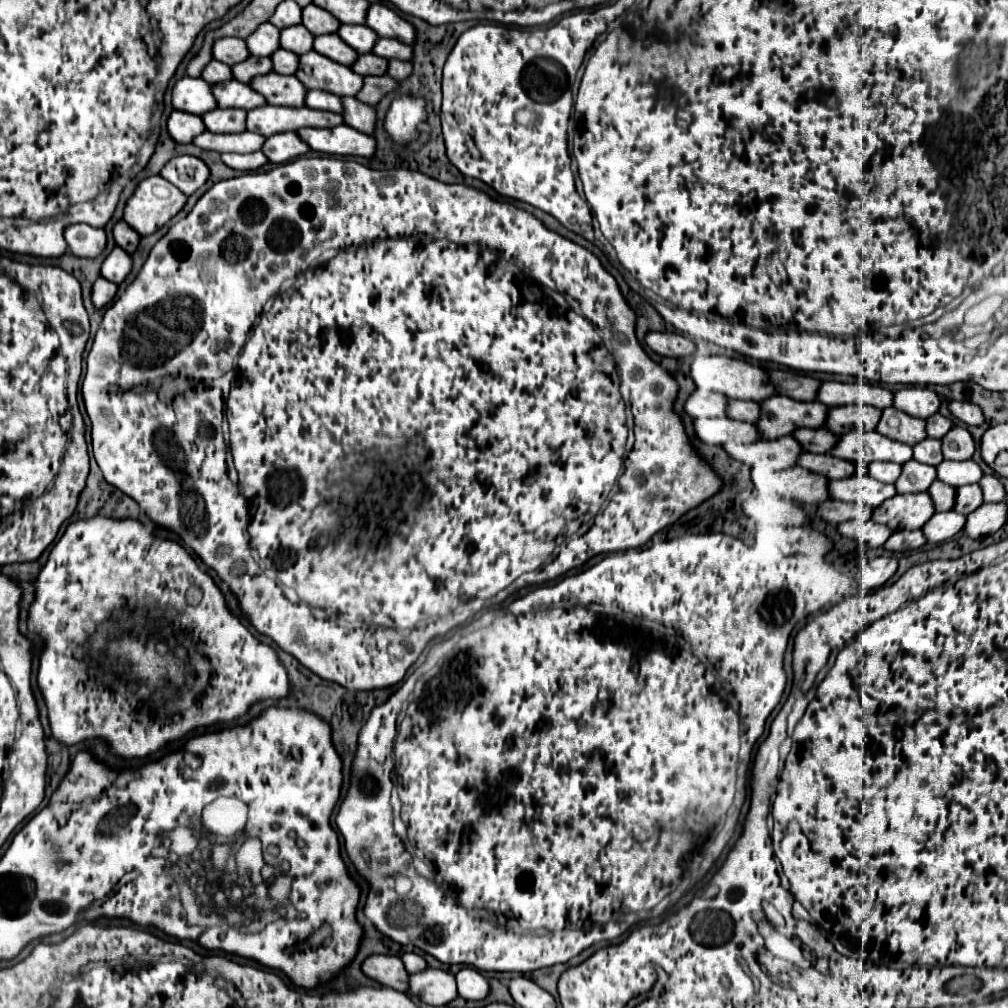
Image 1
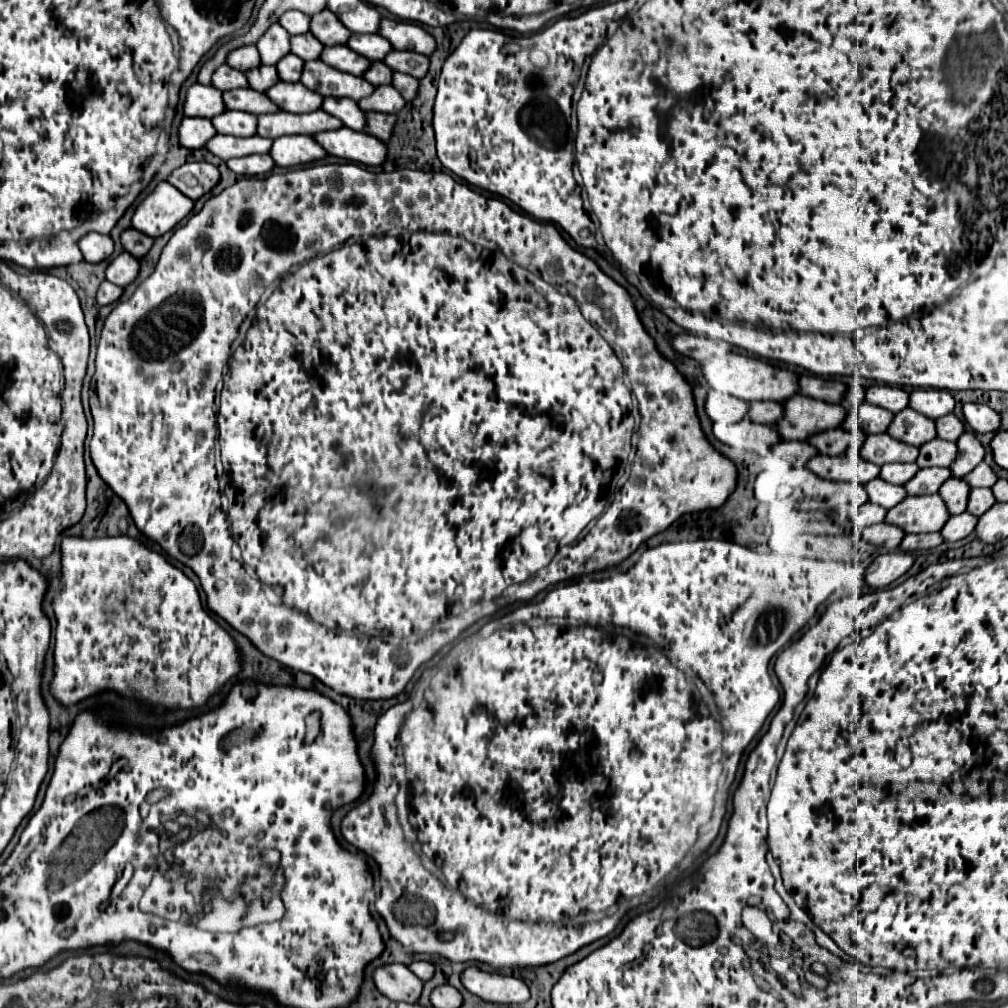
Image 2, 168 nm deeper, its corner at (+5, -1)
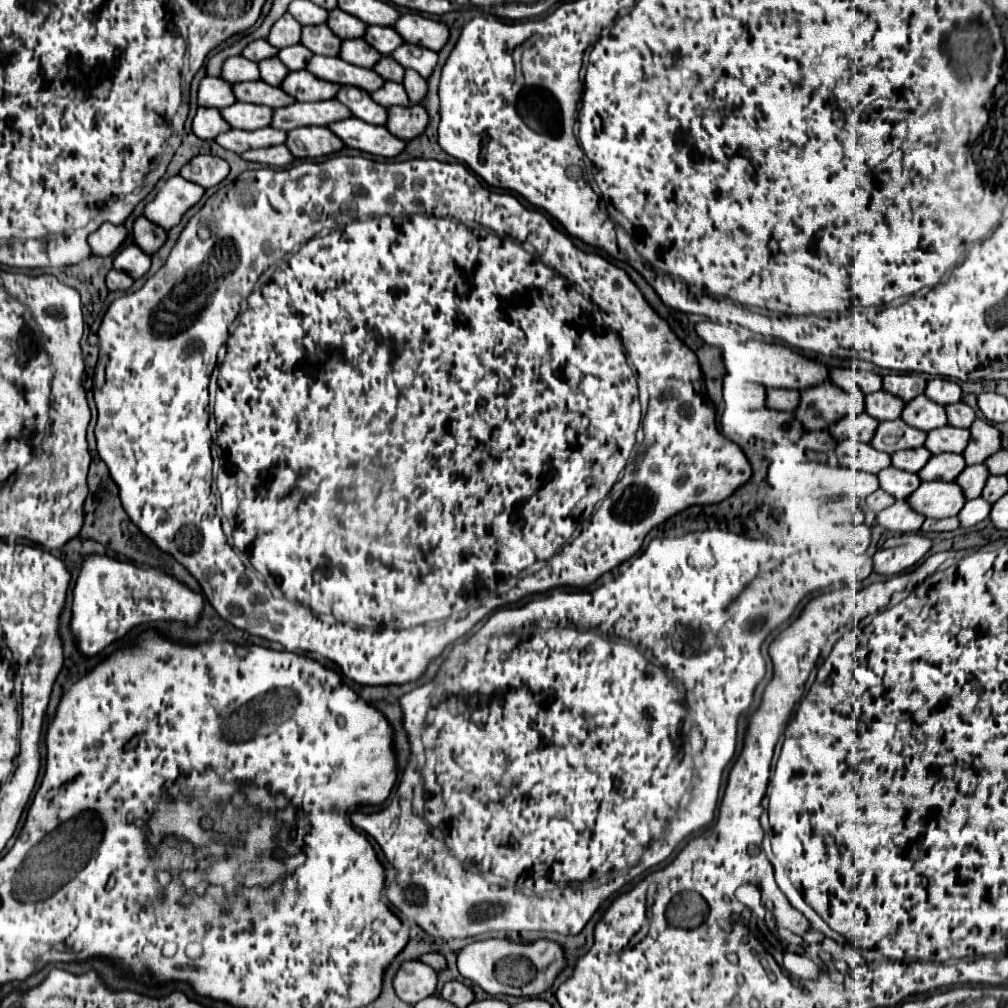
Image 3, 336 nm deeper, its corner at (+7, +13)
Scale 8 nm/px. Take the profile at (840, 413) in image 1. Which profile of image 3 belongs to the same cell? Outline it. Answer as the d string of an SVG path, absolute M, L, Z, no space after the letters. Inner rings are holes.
M887 391L869 393L865 397L865 413L869 413L871 417L875 417L879 421L899 419L903 407L905 407L905 401L901 401L899 397L891 395Z

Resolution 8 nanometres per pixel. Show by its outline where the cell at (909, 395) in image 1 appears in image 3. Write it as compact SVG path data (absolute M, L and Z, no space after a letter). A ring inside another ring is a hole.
M935 377L929 381L925 395L941 405L951 405L961 401L961 387L951 381L951 379L943 379L943 377Z

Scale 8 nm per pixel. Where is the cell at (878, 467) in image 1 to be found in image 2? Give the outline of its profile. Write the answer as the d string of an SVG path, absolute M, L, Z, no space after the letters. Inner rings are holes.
M889 463L889 465L881 467L879 477L883 481L895 483L895 485L903 485L903 483L907 483L915 475L917 469L919 467L915 463Z

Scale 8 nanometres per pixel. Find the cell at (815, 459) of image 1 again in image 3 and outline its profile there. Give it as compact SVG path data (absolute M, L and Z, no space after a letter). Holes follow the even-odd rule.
M843 441L833 451L839 465L867 471L867 473L879 473L885 467L891 467L891 455L877 451L873 445L861 443L861 441Z

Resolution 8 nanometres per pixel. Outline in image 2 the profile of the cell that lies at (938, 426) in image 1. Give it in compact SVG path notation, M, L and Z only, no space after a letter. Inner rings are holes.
M951 413L935 419L935 427L937 427L937 437L945 441L957 441L959 435L965 431L965 425Z

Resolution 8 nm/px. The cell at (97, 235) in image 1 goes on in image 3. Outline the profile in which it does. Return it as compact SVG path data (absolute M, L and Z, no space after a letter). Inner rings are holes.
M103 223L91 237L89 245L95 255L107 257L119 249L119 245L127 239L127 229L123 225L113 225L113 223Z

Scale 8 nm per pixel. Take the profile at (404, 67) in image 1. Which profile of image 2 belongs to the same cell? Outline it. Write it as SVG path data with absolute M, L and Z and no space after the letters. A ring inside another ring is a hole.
M395 71L393 73L393 85L405 99L411 99L411 95L415 95L415 87L419 85L419 81L415 77L411 77L411 75Z

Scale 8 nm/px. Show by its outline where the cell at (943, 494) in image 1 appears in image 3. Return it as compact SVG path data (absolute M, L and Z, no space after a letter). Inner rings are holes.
M971 465L971 467L965 467L965 473L961 473L961 477L957 477L957 483L961 485L967 499L977 499L981 497L981 491L989 475L991 473L987 465Z

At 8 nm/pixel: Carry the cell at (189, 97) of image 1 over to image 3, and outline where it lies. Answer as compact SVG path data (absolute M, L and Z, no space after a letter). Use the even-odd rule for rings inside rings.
M207 75L207 77L201 79L197 101L199 101L201 107L223 109L223 107L233 105L233 101L237 101L237 99L233 95L233 85L231 83L227 83L221 77L209 77Z

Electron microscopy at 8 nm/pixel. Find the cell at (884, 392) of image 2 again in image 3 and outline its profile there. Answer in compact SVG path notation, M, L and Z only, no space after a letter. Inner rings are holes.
M911 373L911 375L885 375L883 377L883 389L901 397L903 401L911 401L917 395L923 395L927 387L927 379L923 375Z

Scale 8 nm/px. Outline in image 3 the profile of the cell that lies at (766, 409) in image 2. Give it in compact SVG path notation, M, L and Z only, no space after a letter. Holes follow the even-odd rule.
M769 389L767 391L767 407L777 411L795 411L801 403L801 391L791 389Z

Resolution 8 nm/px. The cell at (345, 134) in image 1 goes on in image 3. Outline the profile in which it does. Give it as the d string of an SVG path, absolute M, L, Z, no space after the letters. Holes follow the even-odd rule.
M357 117L337 121L329 125L329 129L351 149L359 149L363 153L379 155L379 157L395 157L405 149L405 141L393 137L385 127L365 123Z

